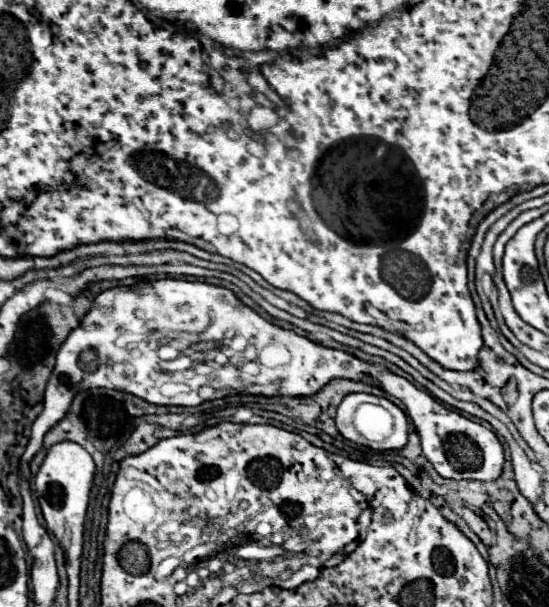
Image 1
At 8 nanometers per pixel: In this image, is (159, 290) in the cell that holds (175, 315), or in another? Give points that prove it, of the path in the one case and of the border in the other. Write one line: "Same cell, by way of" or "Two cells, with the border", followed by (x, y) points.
Same cell, by way of (167, 305)

